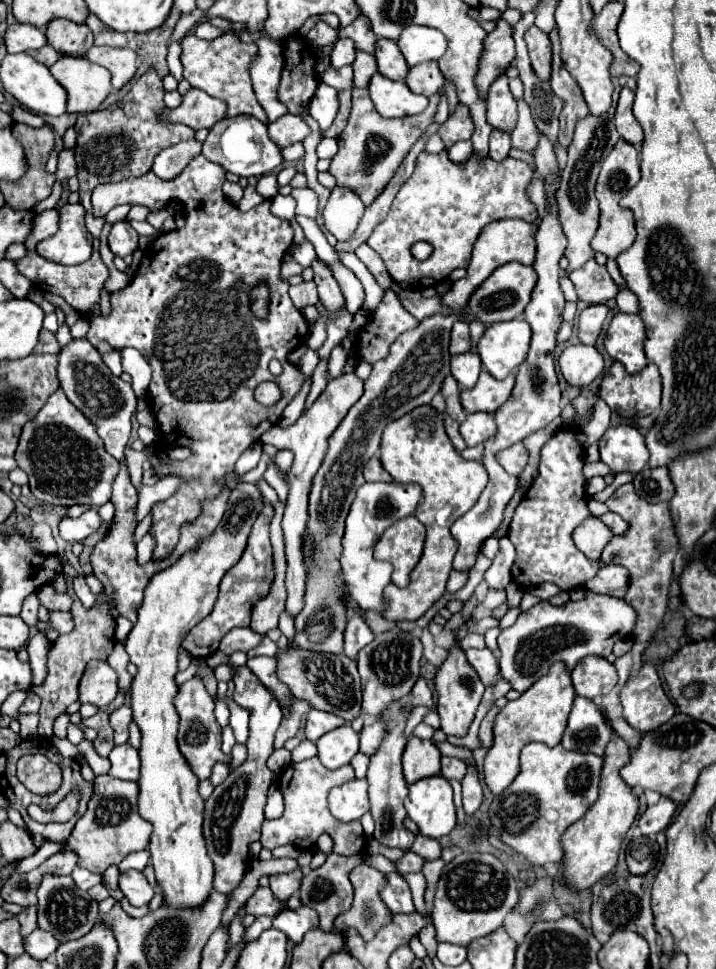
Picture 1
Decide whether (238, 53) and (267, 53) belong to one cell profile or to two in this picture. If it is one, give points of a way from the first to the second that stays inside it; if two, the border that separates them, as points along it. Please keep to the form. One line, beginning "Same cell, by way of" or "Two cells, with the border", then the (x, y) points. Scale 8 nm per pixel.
Two cells, with the border (255, 44), (258, 52), (256, 59), (252, 61), (250, 75), (256, 99), (261, 103), (264, 111), (266, 111), (268, 123)

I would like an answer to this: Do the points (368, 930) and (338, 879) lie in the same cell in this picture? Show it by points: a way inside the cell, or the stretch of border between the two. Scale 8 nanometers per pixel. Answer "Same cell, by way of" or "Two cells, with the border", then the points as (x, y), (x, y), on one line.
Two cells, with the border (335, 930), (334, 921), (336, 917), (348, 911), (353, 901), (353, 885), (349, 878), (349, 872), (353, 871), (354, 867), (363, 863)

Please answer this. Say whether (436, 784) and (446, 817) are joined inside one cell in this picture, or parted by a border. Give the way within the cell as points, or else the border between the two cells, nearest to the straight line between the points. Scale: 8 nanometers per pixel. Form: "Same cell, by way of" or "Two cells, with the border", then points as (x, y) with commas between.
Same cell, by way of (438, 803)

